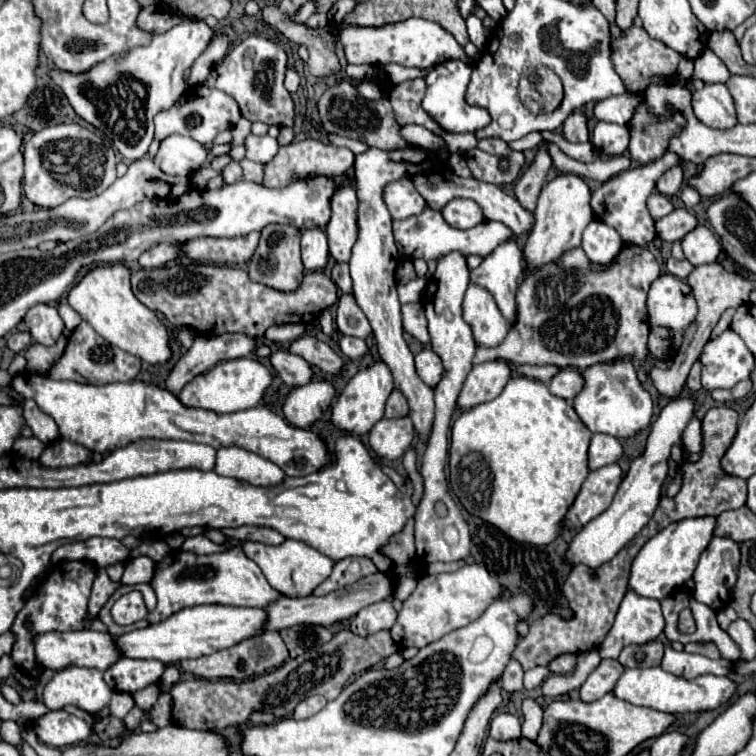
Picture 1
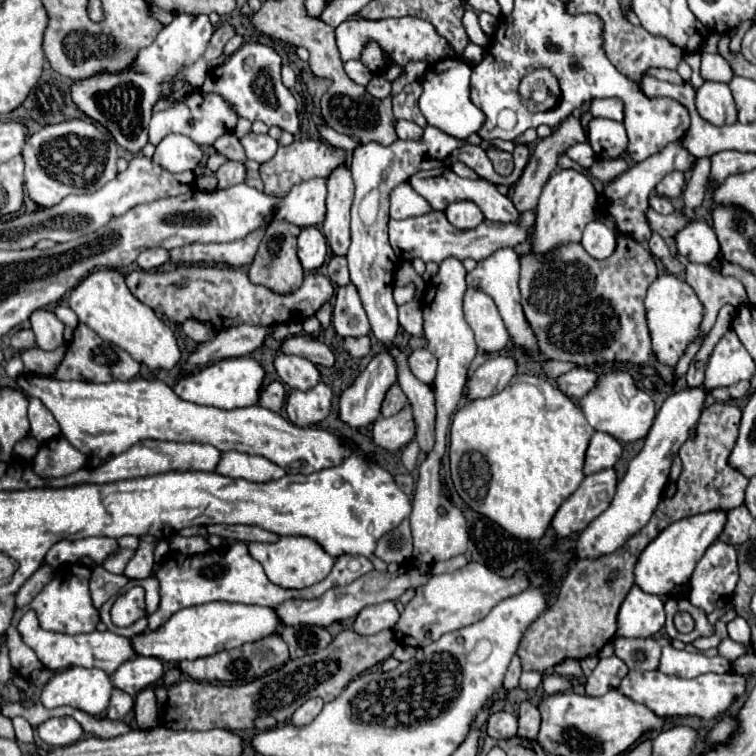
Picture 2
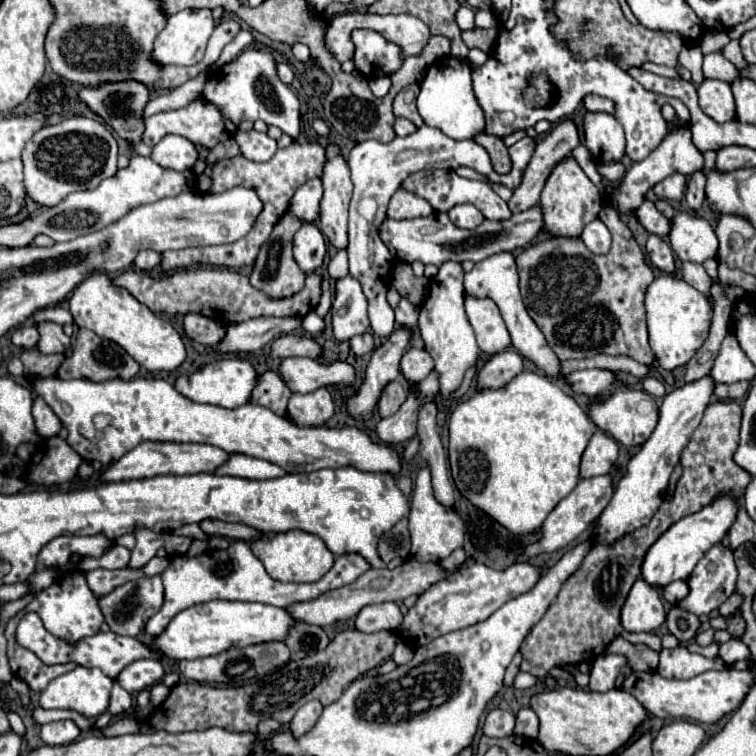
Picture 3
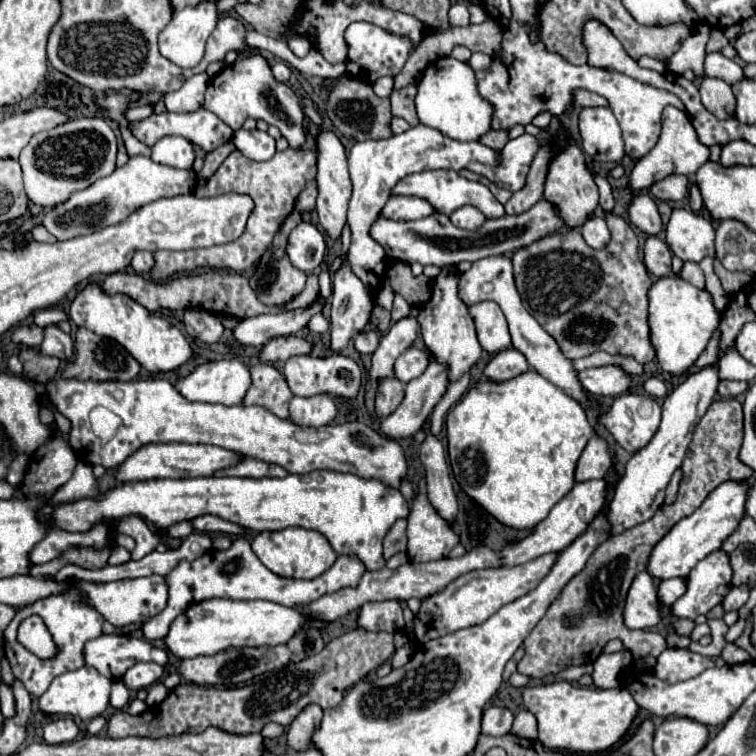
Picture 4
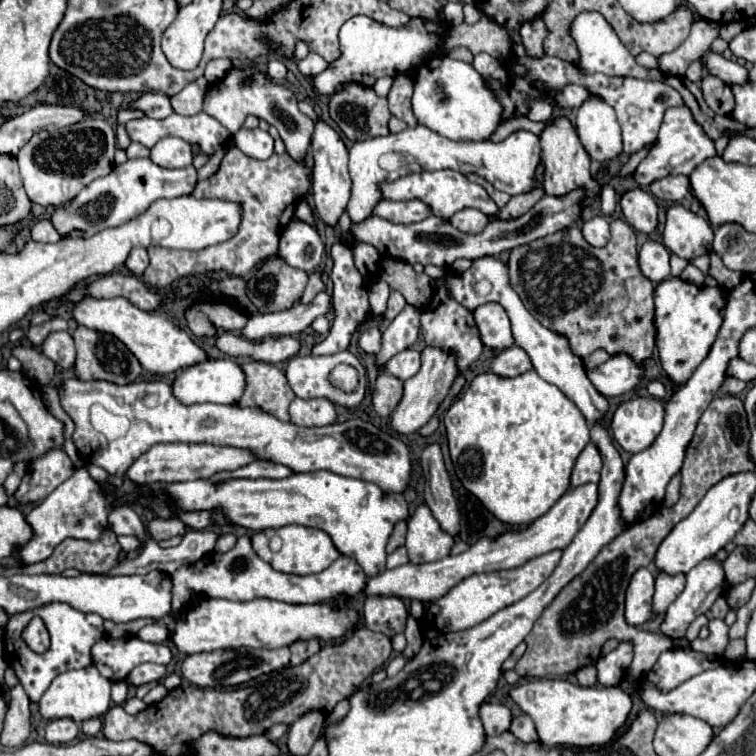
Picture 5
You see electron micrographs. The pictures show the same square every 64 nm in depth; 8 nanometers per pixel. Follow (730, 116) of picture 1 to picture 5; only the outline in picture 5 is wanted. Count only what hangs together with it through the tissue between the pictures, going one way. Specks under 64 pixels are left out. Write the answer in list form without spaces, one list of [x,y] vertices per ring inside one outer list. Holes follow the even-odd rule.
[[[706,76],[706,78],[702,78],[702,92],[704,92],[706,104],[716,114],[730,116],[730,112],[734,108],[734,98],[732,98],[732,90],[728,84],[724,84],[716,76]]]

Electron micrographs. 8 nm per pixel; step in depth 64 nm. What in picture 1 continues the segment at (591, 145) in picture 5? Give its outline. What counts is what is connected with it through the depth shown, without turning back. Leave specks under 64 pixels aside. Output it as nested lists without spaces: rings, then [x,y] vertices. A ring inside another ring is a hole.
[[[598,122],[592,130],[590,142],[600,154],[606,156],[620,156],[628,148],[630,132],[626,126],[612,124],[612,122]]]

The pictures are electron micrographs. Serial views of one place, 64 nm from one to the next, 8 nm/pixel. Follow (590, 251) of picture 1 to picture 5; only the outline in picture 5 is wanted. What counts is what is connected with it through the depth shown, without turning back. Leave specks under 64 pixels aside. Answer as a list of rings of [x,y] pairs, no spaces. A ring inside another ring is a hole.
[[[596,216],[592,220],[582,222],[582,234],[590,246],[606,246],[610,238],[610,228],[608,228],[608,218]]]

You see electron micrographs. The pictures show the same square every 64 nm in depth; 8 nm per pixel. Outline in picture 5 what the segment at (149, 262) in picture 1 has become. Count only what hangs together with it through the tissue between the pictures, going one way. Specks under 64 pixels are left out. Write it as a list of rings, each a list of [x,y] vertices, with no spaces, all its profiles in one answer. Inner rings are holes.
[[[132,248],[132,252],[130,252],[130,256],[126,258],[124,266],[126,266],[134,276],[140,278],[142,272],[146,270],[146,266],[148,266],[148,254],[146,254],[146,250],[144,250],[144,248]]]

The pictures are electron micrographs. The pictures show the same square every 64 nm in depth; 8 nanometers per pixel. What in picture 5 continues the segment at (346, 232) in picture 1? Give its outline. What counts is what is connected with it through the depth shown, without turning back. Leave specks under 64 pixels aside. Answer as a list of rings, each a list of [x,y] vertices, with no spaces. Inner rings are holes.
[[[324,120],[316,122],[314,134],[312,134],[312,158],[314,158],[314,168],[312,168],[314,208],[328,226],[336,226],[340,214],[346,210],[352,182],[350,182],[350,174],[348,174],[348,150],[344,146],[340,134]]]

